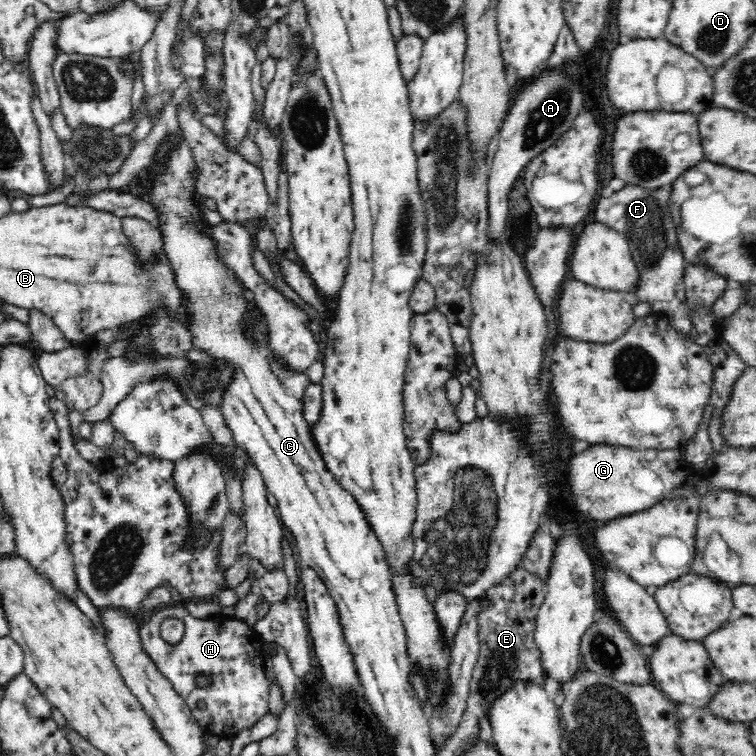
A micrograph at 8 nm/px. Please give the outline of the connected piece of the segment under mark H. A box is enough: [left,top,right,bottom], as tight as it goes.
[140,606,271,735]

